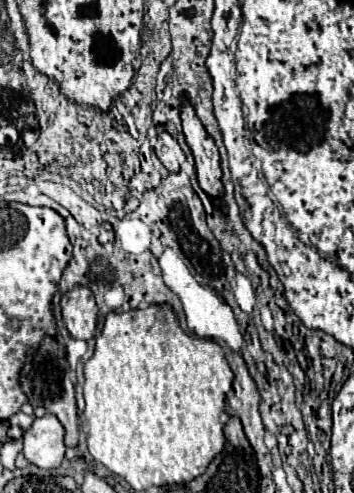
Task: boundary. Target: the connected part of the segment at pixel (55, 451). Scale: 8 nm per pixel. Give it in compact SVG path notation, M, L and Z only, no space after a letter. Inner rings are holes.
M45 414L43 418L35 418L31 430L25 432L23 438L23 454L37 468L51 470L59 468L65 458L63 444L63 428L55 416Z

